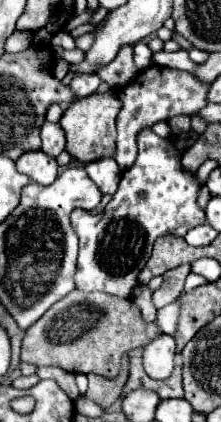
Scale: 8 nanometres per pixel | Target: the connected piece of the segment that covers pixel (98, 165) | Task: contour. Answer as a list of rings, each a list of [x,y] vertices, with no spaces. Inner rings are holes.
[[[102,158],[96,162],[90,162],[84,166],[86,174],[90,180],[104,192],[104,194],[114,194],[118,180],[120,180],[120,168],[114,158]]]

